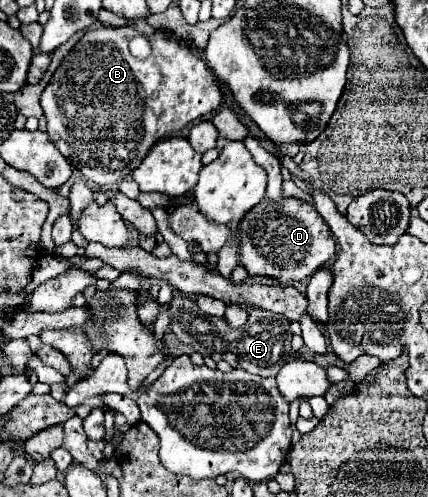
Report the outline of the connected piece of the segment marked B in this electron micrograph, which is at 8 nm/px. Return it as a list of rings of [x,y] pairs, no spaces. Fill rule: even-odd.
[[[104,26],[98,30],[88,30],[62,60],[50,84],[40,96],[40,106],[44,108],[44,116],[48,120],[50,140],[56,144],[60,154],[82,174],[84,180],[96,182],[100,186],[116,184],[118,180],[130,176],[158,140],[182,130],[204,114],[216,112],[222,102],[218,80],[198,54],[190,52],[186,46],[180,46],[174,38],[168,38],[162,32],[154,32],[148,36],[152,54],[144,60],[138,60],[128,50],[128,42],[134,36],[136,30],[132,26]]]

